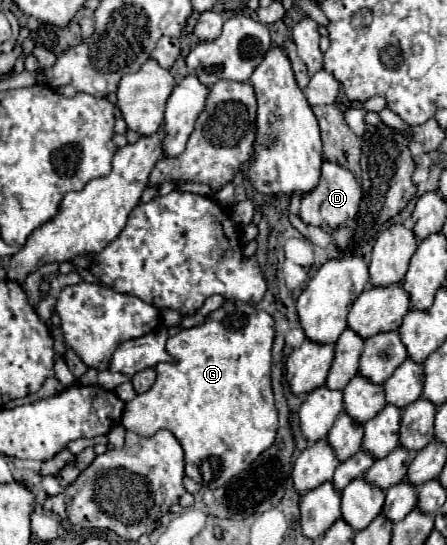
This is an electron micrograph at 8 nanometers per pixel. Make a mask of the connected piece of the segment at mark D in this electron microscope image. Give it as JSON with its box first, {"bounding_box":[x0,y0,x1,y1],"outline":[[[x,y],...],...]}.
{"bounding_box":[300,161,362,227],"outline":[[[324,161],[322,163],[322,175],[318,185],[300,197],[300,219],[310,225],[330,225],[338,227],[346,219],[352,219],[358,213],[358,203],[362,199],[362,187],[354,179],[354,175],[344,167],[334,161]]]}

